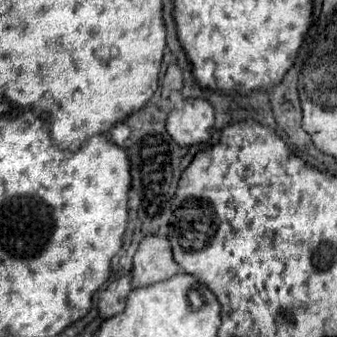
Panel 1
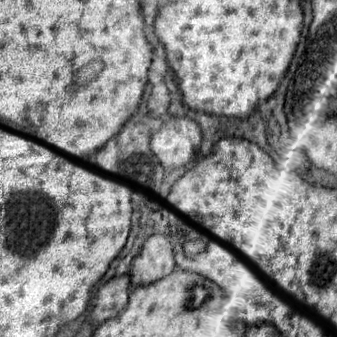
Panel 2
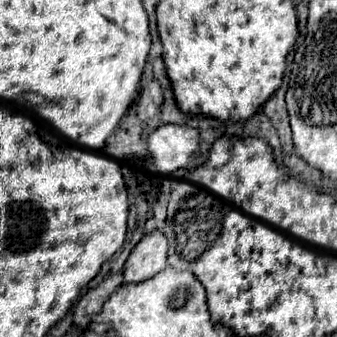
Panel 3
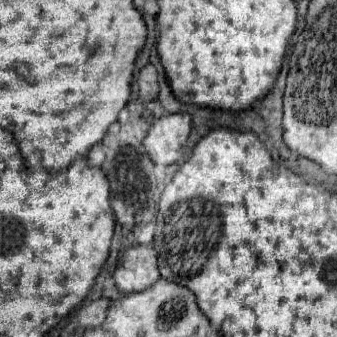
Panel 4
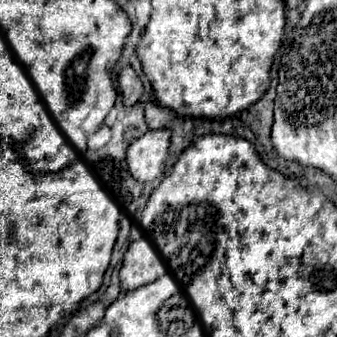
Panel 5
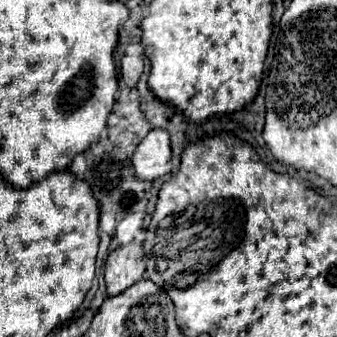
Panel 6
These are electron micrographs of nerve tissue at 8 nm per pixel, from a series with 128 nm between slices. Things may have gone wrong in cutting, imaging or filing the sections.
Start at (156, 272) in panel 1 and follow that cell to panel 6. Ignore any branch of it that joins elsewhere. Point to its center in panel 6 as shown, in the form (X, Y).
(125, 265)

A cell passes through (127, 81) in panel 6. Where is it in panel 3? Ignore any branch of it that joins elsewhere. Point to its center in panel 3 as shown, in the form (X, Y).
(148, 107)

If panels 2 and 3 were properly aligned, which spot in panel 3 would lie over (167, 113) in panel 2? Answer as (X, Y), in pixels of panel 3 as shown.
(169, 113)

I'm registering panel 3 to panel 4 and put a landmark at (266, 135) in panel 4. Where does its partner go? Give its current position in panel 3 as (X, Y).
(265, 144)

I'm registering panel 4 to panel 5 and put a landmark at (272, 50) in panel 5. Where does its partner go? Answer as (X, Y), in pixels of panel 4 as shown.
(276, 44)

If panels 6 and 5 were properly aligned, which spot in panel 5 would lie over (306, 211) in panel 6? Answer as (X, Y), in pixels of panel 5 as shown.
(301, 213)

